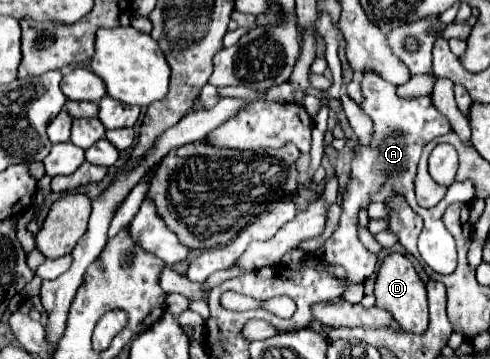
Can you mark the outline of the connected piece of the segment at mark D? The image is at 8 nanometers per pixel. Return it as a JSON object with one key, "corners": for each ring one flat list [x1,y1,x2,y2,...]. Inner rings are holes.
{"corners":[[388,254,378,270,376,278,376,306,392,312,394,320,400,324,402,330,422,334,428,328,428,304,426,304,426,286,418,278,412,262,404,254]]}

